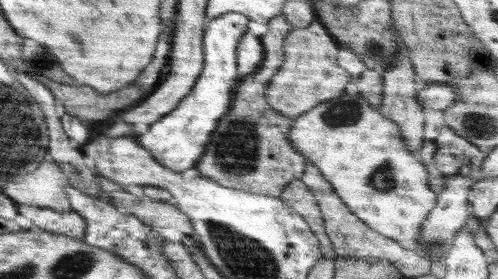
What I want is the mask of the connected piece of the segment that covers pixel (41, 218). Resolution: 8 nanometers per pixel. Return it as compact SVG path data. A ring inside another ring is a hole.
M17 204L17 211L45 231L61 233L73 239L82 239L85 235L85 219L77 212L57 211L54 209L43 209L41 207L29 207L25 204Z

